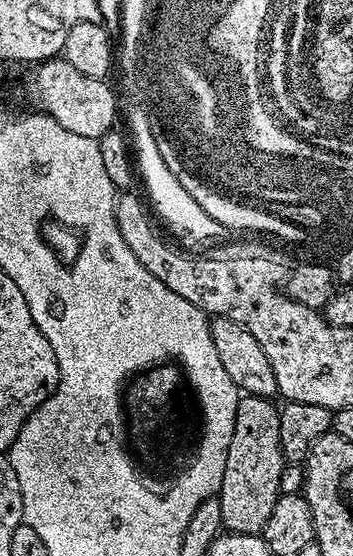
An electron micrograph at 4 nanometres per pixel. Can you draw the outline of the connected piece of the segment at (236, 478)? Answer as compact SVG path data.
M240 396L237 403L237 415L233 419L233 439L229 439L229 455L225 455L225 475L217 498L221 507L222 528L229 533L262 534L269 515L281 495L281 471L285 458L281 451L281 427L279 426L279 409L274 400L265 397Z

